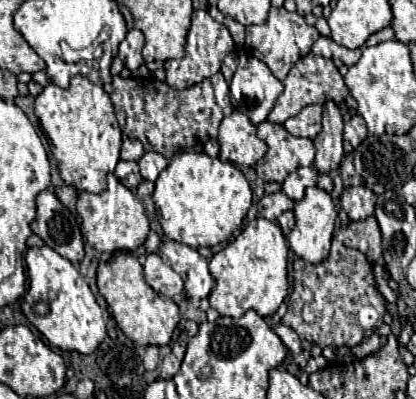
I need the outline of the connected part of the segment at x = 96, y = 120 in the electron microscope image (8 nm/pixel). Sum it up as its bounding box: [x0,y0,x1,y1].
[35,76,121,192]

